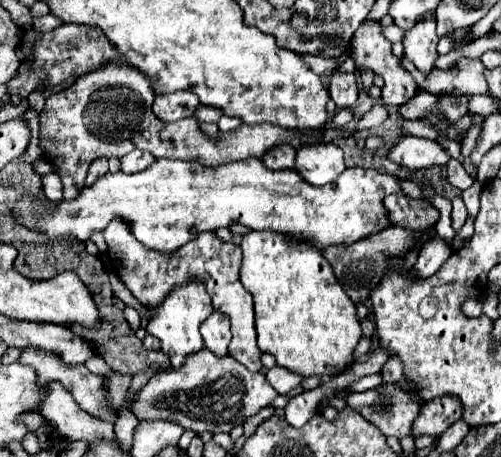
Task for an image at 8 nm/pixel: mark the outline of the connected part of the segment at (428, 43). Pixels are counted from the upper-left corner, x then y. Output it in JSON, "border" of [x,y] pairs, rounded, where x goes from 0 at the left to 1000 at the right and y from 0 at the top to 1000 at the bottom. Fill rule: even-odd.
{"border":[[[852,35],[852,44],[836,44],[836,53],[820,70],[808,70],[808,83],[804,83],[808,127],[816,136],[824,136],[828,149],[840,162],[848,162],[848,166],[868,149],[868,131],[876,127],[876,118],[872,118],[872,92],[876,92],[876,83],[868,74],[868,35]]]}

